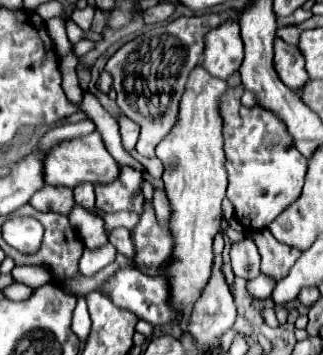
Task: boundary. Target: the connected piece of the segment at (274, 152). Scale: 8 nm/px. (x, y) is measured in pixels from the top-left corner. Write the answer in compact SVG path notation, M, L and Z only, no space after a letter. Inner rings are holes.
M245 86L225 90L219 102L219 112L223 118L223 138L227 154L227 198L235 208L235 218L245 230L263 230L271 224L289 204L301 196L303 178L307 172L307 158L293 146L293 138L287 132L285 122L261 106L245 108L241 104L241 94Z

